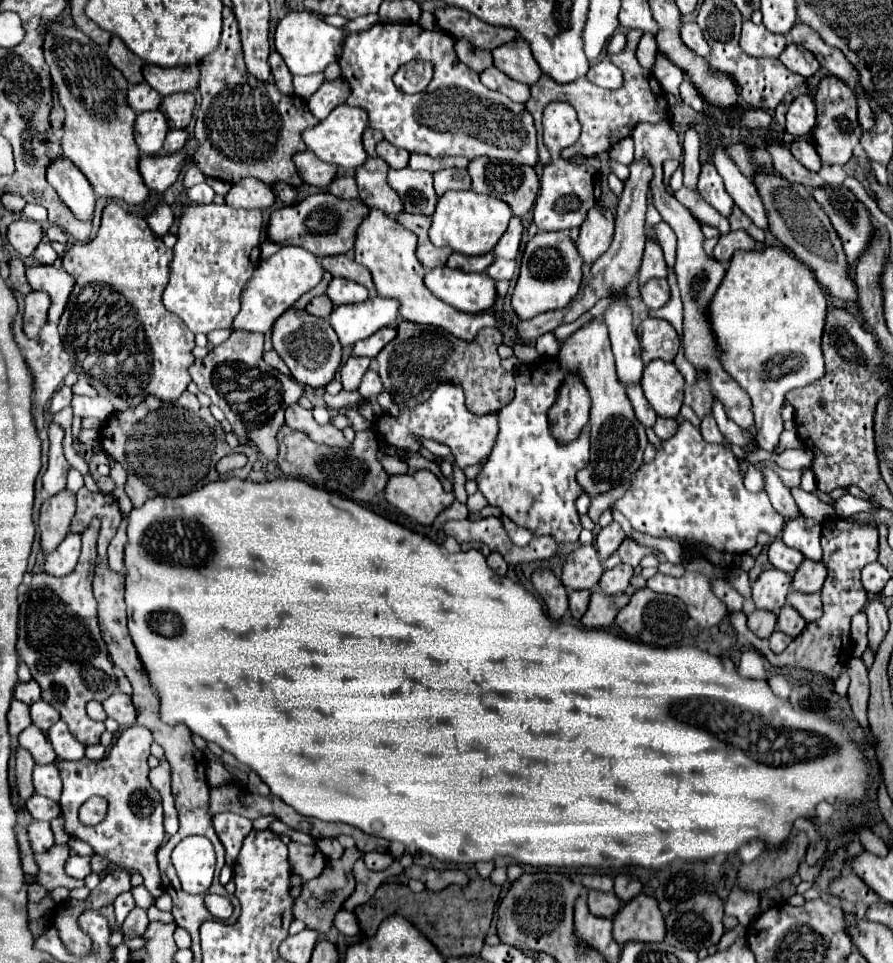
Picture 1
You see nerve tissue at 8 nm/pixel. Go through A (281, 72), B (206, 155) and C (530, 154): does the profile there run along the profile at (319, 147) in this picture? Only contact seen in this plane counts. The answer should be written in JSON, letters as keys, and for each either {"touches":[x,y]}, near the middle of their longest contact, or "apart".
{"A":"apart","B":{"touches":[303,131]},"C":{"touches":[361,108]}}

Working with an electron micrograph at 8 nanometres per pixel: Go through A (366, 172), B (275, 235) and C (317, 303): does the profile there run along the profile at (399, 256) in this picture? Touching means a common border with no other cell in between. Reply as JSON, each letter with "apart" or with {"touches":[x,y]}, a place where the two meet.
{"A":{"touches":[380,209]},"B":{"touches":[356,228]},"C":"apart"}

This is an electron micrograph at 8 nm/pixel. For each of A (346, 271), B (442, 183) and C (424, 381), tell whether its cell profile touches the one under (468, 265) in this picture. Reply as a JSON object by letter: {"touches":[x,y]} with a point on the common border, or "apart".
{"A":"apart","B":"apart","C":"apart"}

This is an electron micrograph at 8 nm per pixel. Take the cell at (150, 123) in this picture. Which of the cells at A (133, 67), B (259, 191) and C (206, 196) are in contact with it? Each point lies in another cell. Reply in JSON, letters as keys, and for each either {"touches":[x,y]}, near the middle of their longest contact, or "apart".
{"A":"apart","B":"apart","C":"apart"}

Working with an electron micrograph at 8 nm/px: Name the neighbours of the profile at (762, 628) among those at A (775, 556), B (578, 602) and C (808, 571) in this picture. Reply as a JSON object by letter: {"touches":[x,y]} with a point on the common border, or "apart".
{"A":"apart","B":"apart","C":"apart"}

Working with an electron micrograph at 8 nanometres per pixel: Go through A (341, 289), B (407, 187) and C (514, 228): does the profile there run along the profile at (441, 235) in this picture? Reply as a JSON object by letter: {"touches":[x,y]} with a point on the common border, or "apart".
{"A":"apart","B":{"touches":[435,205]},"C":{"touches":[502,234]}}

